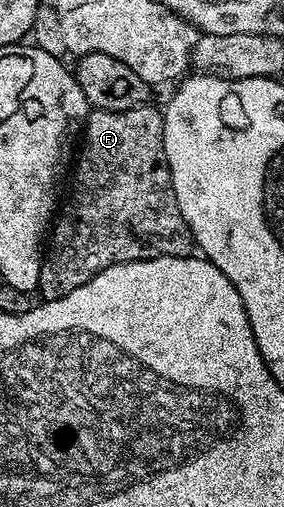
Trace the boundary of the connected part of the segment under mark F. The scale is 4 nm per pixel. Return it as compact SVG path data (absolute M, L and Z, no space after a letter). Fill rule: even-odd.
M152 103L139 105L126 111L92 109L89 112L88 120L83 122L84 146L80 149L80 158L76 161L76 174L72 177L72 198L69 199L68 206L65 207L64 211L62 209L60 213L60 216L62 215L62 233L58 234L53 240L52 238L49 240L45 257L40 263L40 288L38 293L39 296L42 295L41 298L44 301L62 299L66 295L70 295L70 291L82 287L94 275L98 275L111 265L121 265L127 261L145 261L155 257L186 257L193 252L192 233L188 229L186 219L182 219L182 211L178 207L178 199L174 195L172 176L164 150L164 114L159 108L155 109L154 105Z

